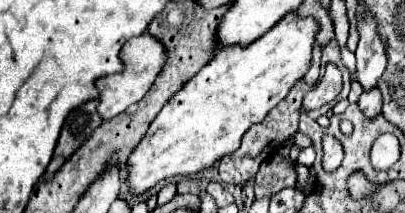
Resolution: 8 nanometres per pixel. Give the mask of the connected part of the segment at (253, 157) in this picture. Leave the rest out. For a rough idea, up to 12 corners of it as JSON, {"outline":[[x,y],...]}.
{"outline":[[300,79],[240,149],[218,163],[224,183],[252,179],[298,131],[308,85]]}

